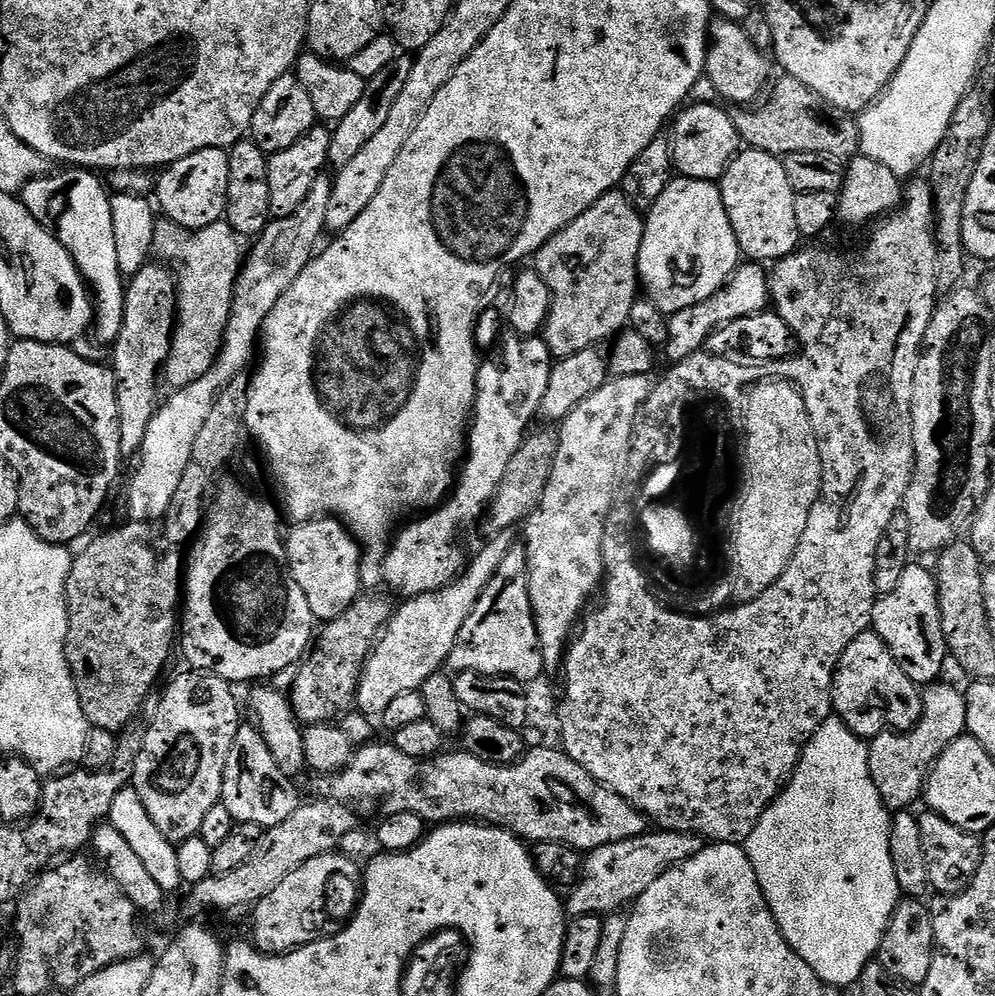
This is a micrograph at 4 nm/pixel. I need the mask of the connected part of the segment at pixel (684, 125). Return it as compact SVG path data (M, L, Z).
M719 103L691 104L681 107L670 124L673 169L686 178L719 181L736 153L741 151L740 135L731 115L727 111L724 113Z

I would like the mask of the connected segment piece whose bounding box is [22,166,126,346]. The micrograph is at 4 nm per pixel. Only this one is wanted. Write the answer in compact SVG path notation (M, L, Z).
M79 166L60 171L64 172L53 171L30 181L24 187L22 199L32 217L72 255L72 261L84 277L94 301L94 332L96 328L97 338L105 346L111 346L122 330L126 287L126 277L118 266L111 213L112 196L105 181L103 184L95 171Z

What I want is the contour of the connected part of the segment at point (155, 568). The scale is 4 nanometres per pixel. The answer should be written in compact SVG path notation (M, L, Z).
M127 522L128 524L124 524L121 528L112 528L109 532L104 532L100 537L97 538L96 541L93 542L92 545L89 546L88 549L85 550L81 556L77 555L75 559L72 561L72 569L70 570L70 578L68 579L68 633L66 634L66 650L64 653L66 654L66 662L72 667L72 677L74 678L74 682L76 683L76 689L78 690L78 698L80 699L80 705L82 706L82 710L84 711L84 716L87 718L89 725L92 728L101 728L102 730L110 730L111 732L115 732L117 734L124 731L125 728L129 727L133 723L132 720L136 715L139 714L140 711L144 708L144 703L148 700L148 695L152 692L152 687L155 686L156 683L160 680L160 675L164 672L164 667L168 664L168 659L172 656L172 648L174 652L174 645L178 640L178 609L182 604L182 560L180 560L176 556L164 556L160 560L160 556L156 553L156 548L152 545L152 536L148 533L149 525L144 522Z

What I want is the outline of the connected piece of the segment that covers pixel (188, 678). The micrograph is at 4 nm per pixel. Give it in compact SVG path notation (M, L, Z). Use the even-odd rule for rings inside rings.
M187 671L169 682L152 721L146 724L142 754L136 756L134 773L134 787L138 798L142 798L142 806L150 810L154 826L158 826L158 830L162 830L162 834L166 834L166 838L173 842L200 835L202 818L206 818L207 812L221 803L223 770L226 769L235 735L242 725L240 708L236 705L233 685L229 681L212 672Z

